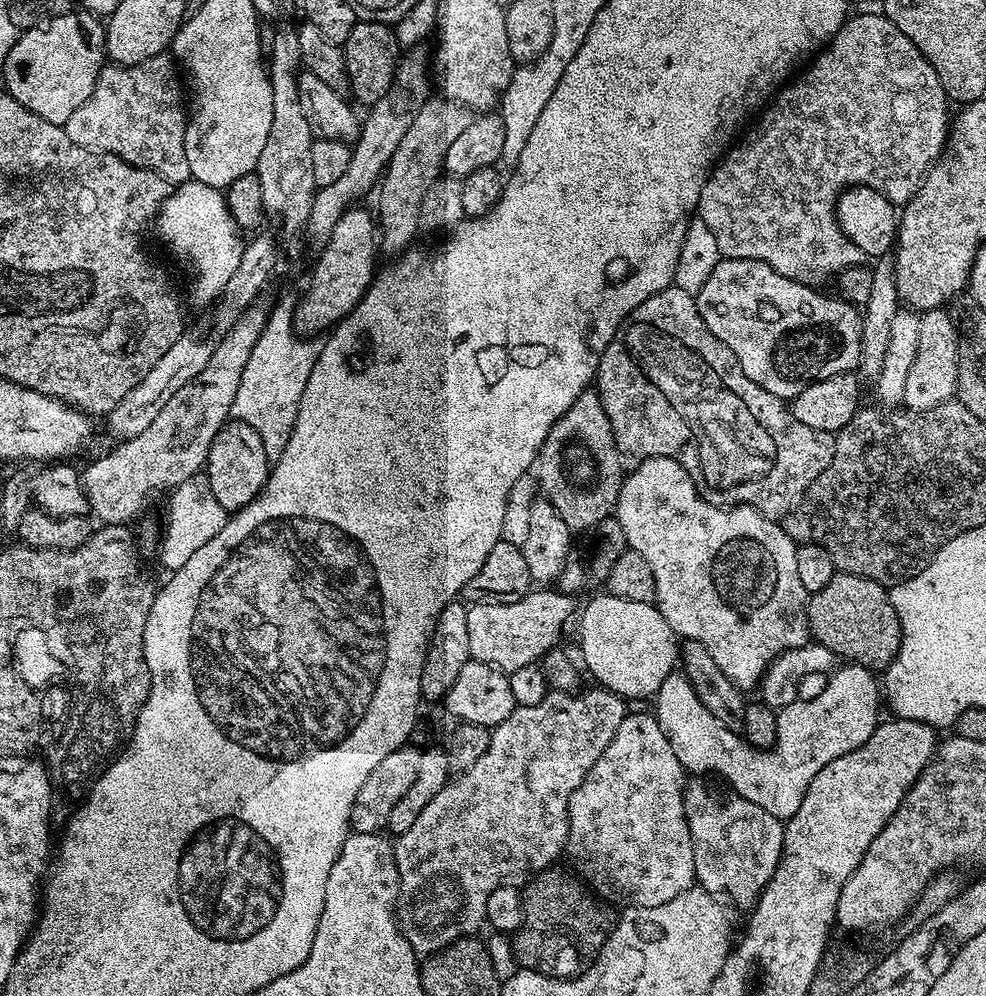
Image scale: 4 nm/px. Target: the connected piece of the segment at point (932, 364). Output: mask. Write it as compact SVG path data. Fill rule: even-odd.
M932 308L920 317L918 354L914 354L914 366L910 366L910 375L906 378L903 402L903 407L913 408L916 412L930 410L930 406L938 406L956 396L958 333L955 319L946 313L944 308Z

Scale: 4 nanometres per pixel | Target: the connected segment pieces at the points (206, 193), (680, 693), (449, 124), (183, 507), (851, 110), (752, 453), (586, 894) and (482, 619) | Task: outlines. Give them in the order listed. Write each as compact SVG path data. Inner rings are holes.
M194 179L173 187L164 205L156 213L154 229L164 239L164 244L184 263L184 268L193 276L192 300L198 307L207 309L215 305L223 294L224 287L230 282L238 262L242 262L245 237L236 225L236 219L224 200L224 192L211 188Z
M855 662L843 666L827 677L828 685L817 696L809 700L797 698L777 711L778 738L776 747L771 750L752 747L733 729L718 722L718 718L702 706L694 694L694 686L690 686L680 670L669 674L656 692L654 715L674 754L678 754L678 762L685 773L713 772L732 787L729 789L735 795L746 798L746 802L754 802L754 806L762 806L766 814L774 814L774 818L786 822L797 812L798 806L802 806L802 798L806 798L814 774L818 774L822 766L830 766L834 758L858 750L858 746L874 734L881 719L882 688L877 677L876 680L872 677L875 676L873 669Z
M430 98L418 110L414 122L398 142L398 150L394 150L394 158L390 158L388 168L378 185L380 192L380 216L378 212L378 244L391 254L399 254L413 243L416 230L421 227L419 206L427 187L441 175L442 165L446 158L446 150L458 139L458 134L466 130L469 113L443 98Z
M202 472L186 478L185 482L180 483L171 491L169 498L166 534L164 540L162 536L159 544L161 543L160 558L168 570L173 572L184 566L195 550L204 546L218 534L218 531L222 530L228 513L224 507L219 505L207 475Z
M849 15L838 30L836 37L807 65L804 71L801 71L791 83L781 87L775 93L771 103L759 113L760 121L745 134L744 141L741 144L733 143L720 157L716 167L709 172L708 181L702 186L702 194L698 198L696 212L698 219L706 226L706 230L710 230L710 234L714 234L723 259L761 260L774 270L778 270L778 274L782 274L786 278L797 280L800 284L820 286L823 280L831 281L844 269L851 268L853 264L867 265L870 260L866 253L858 250L858 246L854 246L854 242L850 242L850 238L846 238L846 234L842 234L836 217L836 203L839 202L840 195L848 188L862 187L878 190L887 200L893 202L911 200L912 195L920 189L920 183L924 181L924 176L928 173L929 168L945 151L946 139L950 131L950 112L948 116L950 101L942 90L942 82L938 78L934 66L930 66L930 62L920 53L918 46L914 46L914 42L910 42L910 38L906 38L906 34L902 34L902 30L898 30L898 26L894 26L894 22L890 22L885 15Z
M675 286L646 298L646 302L642 302L642 306L635 308L621 322L620 329L614 334L610 346L606 346L606 350L602 354L600 365L596 371L594 388L600 393L600 401L606 410L606 418L610 418L610 426L614 430L614 442L621 457L628 459L629 456L632 462L662 458L663 456L676 460L686 470L686 474L690 474L690 478L696 483L697 490L702 494L702 498L706 498L708 504L721 506L748 504L752 508L758 509L762 515L779 521L799 504L801 498L804 497L804 491L811 486L814 478L818 478L818 474L822 474L822 470L826 470L826 466L830 466L830 462L834 458L835 435L822 430L810 430L810 426L806 426L803 422L798 422L798 418L794 418L791 407L785 401L770 394L770 390L762 390L762 386L758 386L758 382L750 382L750 378L746 378L742 366L738 366L738 358L734 358L734 350L730 350L730 346L726 346L726 342L714 338L714 334L710 334L706 322L702 322L702 314L698 314L695 295ZM710 348L714 348L714 352L718 354L720 374L714 370L714 366L706 358L706 356L712 356Z
M546 868L523 885L524 917L511 942L520 968L529 968L543 976L571 979L596 959L612 932L616 912L607 901L594 895L579 877L559 868Z
M529 590L513 604L471 605L466 614L471 659L486 662L507 674L539 662L550 649L557 647L572 616L573 597L560 590L548 591L552 590Z

